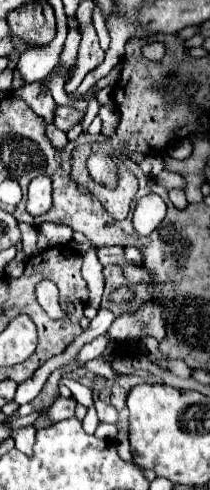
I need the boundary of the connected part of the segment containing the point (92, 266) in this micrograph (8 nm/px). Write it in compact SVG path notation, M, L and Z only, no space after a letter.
M90 248L88 254L84 256L84 266L82 266L82 276L88 282L90 288L90 306L98 308L100 306L100 298L104 292L104 276L102 276L102 264L96 256L96 248Z

